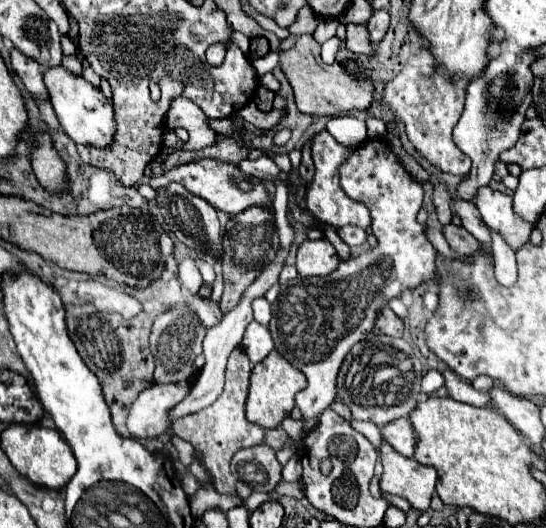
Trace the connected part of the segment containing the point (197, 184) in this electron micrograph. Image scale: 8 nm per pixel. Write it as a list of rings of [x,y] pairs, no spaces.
[[[201,159],[201,161],[197,161],[197,163],[187,163],[187,165],[179,165],[179,167],[175,167],[175,169],[171,169],[171,171],[167,171],[165,173],[163,179],[154,177],[154,166],[153,166],[153,174],[150,177],[149,184],[154,189],[159,187],[165,188],[167,183],[181,183],[185,189],[189,189],[191,193],[195,193],[197,197],[201,197],[201,199],[205,199],[207,203],[211,203],[215,209],[221,209],[221,211],[225,211],[225,213],[229,213],[229,215],[237,215],[237,213],[241,213],[241,211],[245,211],[247,207],[267,207],[267,209],[273,209],[273,201],[271,201],[271,197],[267,195],[267,189],[265,189],[265,185],[263,185],[263,181],[261,179],[257,179],[257,177],[251,177],[251,175],[247,175],[247,173],[243,173],[239,167],[235,167],[235,165],[229,165],[229,163],[225,163],[225,161],[217,161],[217,159]]]

